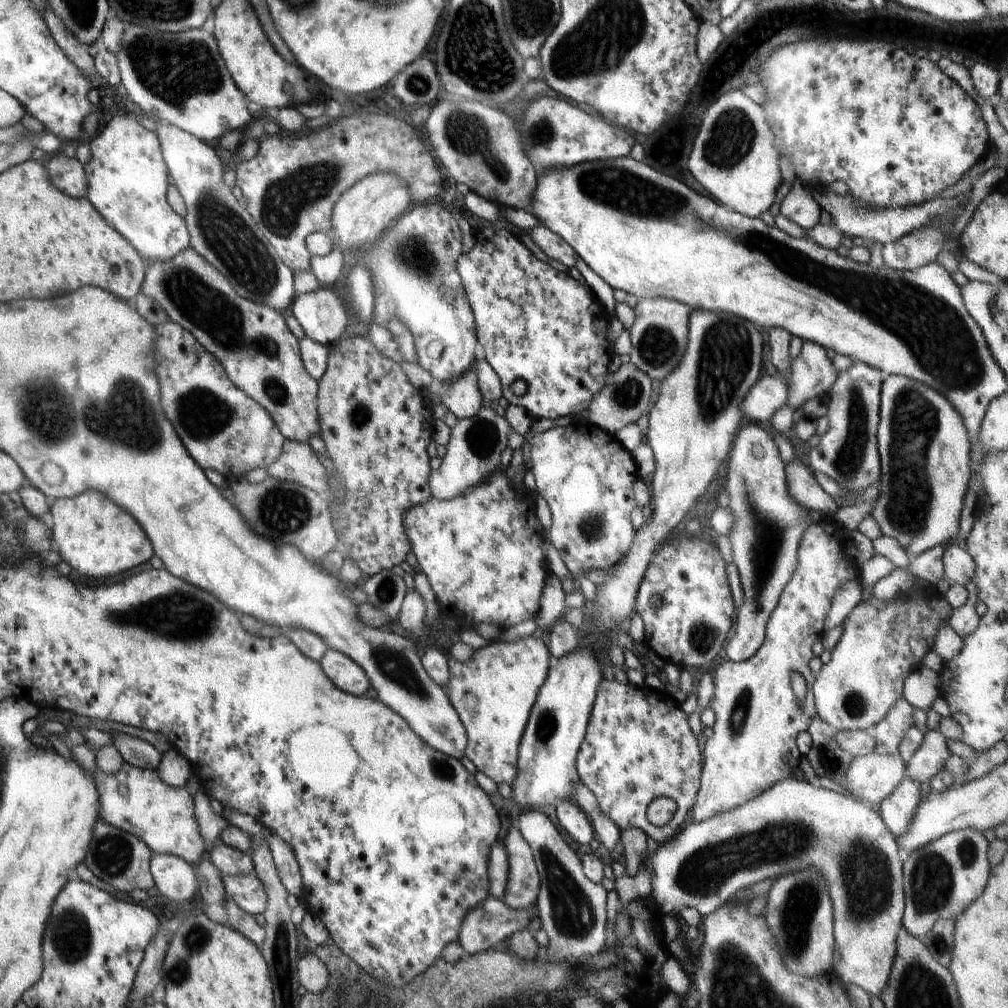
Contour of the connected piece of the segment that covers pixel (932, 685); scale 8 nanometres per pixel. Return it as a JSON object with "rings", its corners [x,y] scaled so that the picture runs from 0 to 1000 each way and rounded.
{"rings":[[[915,659],[897,676],[896,692],[907,702],[921,706],[929,692],[933,691],[932,679],[932,668]]]}

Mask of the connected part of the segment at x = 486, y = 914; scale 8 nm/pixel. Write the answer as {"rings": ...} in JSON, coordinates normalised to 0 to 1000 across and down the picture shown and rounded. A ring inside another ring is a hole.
{"rings":[[[486,888],[482,893],[462,904],[453,934],[458,938],[462,948],[488,942],[500,937],[511,925],[522,922],[534,906],[534,898],[528,898],[523,902],[507,902],[497,893]]]}

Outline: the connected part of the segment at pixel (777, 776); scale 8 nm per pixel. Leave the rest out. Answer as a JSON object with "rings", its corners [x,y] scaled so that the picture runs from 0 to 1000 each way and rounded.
{"rings":[[[823,511],[810,521],[805,520],[798,528],[795,542],[791,548],[789,566],[773,591],[772,599],[764,610],[761,619],[758,639],[741,656],[726,659],[714,659],[708,671],[708,692],[703,701],[709,706],[709,717],[706,731],[702,732],[698,744],[695,766],[695,781],[685,803],[682,815],[693,816],[708,809],[726,805],[740,798],[744,793],[754,790],[759,784],[771,776],[783,773],[793,762],[796,749],[790,740],[790,730],[802,724],[804,715],[811,706],[800,708],[790,699],[790,690],[786,688],[784,671],[786,667],[794,667],[800,674],[801,685],[807,683],[810,669],[803,662],[807,654],[805,641],[809,635],[814,634],[818,625],[818,615],[821,611],[829,584],[842,575],[849,573],[851,562],[836,545],[840,536],[839,524],[834,523]]]}

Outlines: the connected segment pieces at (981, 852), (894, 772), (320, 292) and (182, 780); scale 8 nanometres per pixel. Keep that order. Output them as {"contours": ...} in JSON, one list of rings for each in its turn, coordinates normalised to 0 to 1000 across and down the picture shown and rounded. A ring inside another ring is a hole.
{"contours":[[[[956,822],[944,824],[934,829],[931,833],[925,834],[918,840],[902,847],[901,853],[896,856],[896,880],[898,887],[898,904],[896,907],[896,920],[909,931],[917,931],[925,920],[933,912],[947,912],[954,907],[968,891],[974,889],[978,881],[978,873],[982,867],[979,843],[981,835],[978,834],[975,826]]],[[[865,745],[862,749],[845,753],[839,770],[833,779],[839,782],[843,789],[849,790],[847,794],[857,796],[857,798],[863,800],[867,796],[871,798],[871,796],[874,797],[878,792],[881,792],[899,768],[899,758],[891,747],[888,749],[874,749]]],[[[315,285],[294,294],[290,315],[298,320],[306,335],[322,344],[333,341],[349,318],[342,298],[329,285]]],[[[173,741],[162,747],[154,765],[161,776],[178,783],[185,782],[188,772],[192,770],[187,753]]]]}

